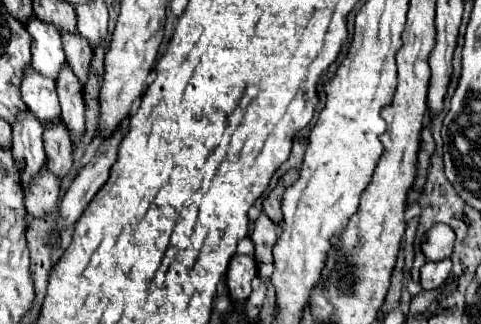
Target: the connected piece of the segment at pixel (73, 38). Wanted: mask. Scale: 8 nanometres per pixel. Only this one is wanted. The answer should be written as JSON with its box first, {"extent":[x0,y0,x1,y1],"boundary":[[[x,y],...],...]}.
{"extent":[61,34,93,86],"boundary":[[[61,34],[61,38],[63,38],[63,50],[67,54],[67,64],[79,78],[79,82],[85,86],[89,80],[89,68],[93,58],[89,42],[81,34]]]}

